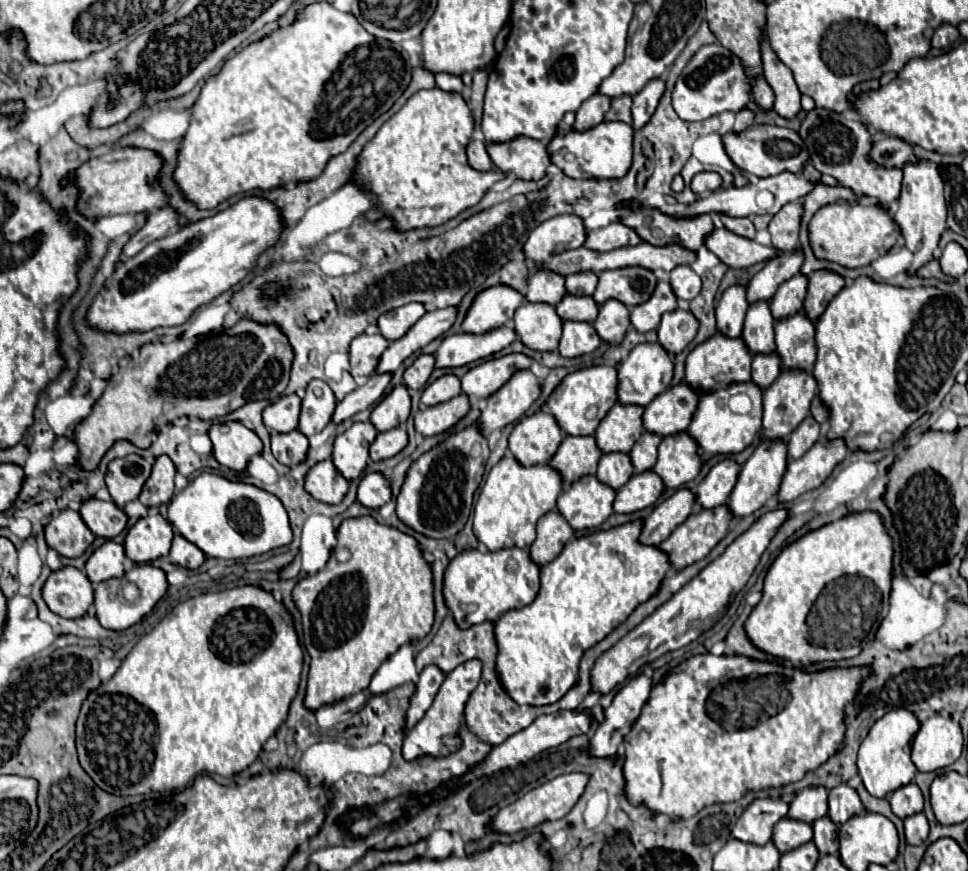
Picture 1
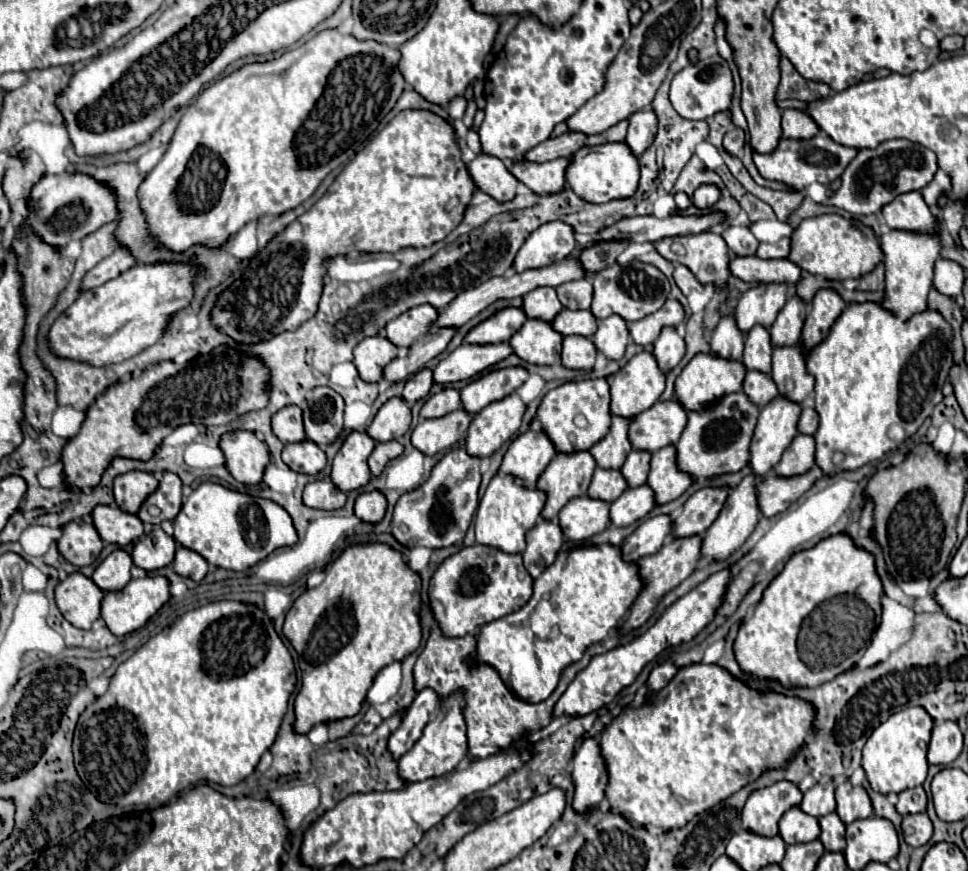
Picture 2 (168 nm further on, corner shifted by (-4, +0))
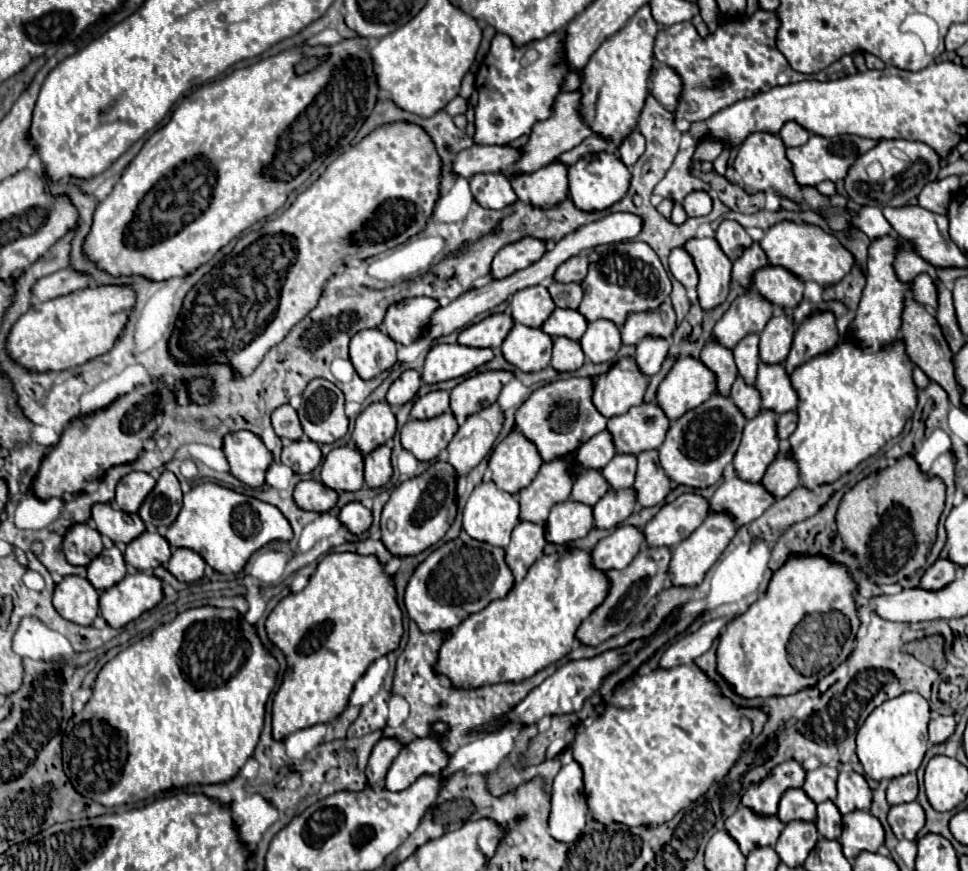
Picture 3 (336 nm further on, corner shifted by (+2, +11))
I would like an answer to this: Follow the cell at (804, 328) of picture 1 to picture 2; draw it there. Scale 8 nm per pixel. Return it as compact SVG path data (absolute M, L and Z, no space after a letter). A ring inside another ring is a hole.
M800 343L774 349L770 377L778 387L778 395L786 395L792 403L802 403L814 391L814 377L806 371L806 355Z

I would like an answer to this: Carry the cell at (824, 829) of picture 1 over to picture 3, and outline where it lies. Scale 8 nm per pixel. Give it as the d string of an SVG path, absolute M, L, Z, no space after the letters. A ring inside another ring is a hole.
M832 800L818 804L816 826L818 826L818 832L828 840L836 840L842 834L842 814Z

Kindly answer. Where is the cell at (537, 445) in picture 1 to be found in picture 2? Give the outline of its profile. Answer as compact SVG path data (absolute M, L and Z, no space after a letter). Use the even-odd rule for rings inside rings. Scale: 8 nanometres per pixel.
M528 431L510 443L500 465L500 473L510 475L524 487L532 489L554 455L554 445L546 433Z

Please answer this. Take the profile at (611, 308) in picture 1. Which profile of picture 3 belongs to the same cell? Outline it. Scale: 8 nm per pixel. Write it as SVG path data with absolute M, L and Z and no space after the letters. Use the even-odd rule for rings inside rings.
M594 320L580 338L580 346L590 362L610 362L620 348L620 328L612 320Z

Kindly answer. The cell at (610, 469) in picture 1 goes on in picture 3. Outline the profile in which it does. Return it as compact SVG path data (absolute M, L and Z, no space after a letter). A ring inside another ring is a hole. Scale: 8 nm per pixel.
M588 468L588 470L582 470L582 474L574 480L572 500L594 506L608 492L608 488L610 486L608 486L606 478L602 476L602 472Z

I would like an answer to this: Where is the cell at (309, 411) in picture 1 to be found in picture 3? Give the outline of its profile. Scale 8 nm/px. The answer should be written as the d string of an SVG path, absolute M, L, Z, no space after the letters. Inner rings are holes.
M314 378L306 386L298 416L306 436L318 444L332 444L348 430L344 394L324 378Z

